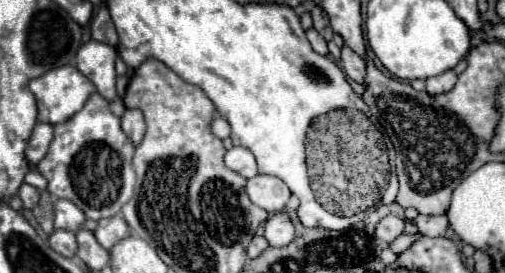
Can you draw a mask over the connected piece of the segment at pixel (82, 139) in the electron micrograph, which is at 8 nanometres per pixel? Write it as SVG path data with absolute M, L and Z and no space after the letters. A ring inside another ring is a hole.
M92 92L92 94L90 94L90 98L88 98L88 102L84 104L84 108L82 108L82 110L80 110L78 114L74 114L74 116L72 116L72 118L68 118L66 122L60 122L60 124L56 124L56 126L54 126L54 140L50 142L50 148L48 148L48 154L46 154L46 156L44 156L44 158L42 158L42 160L40 160L38 164L36 164L36 168L38 168L38 172L40 172L40 174L42 174L42 176L44 176L46 180L48 180L48 192L50 192L50 194L52 194L54 198L66 198L66 200L70 200L70 202L74 202L74 204L76 204L76 206L78 206L78 208L80 208L80 210L82 210L82 212L86 214L86 218L92 218L92 220L100 220L100 218L104 218L104 216L116 216L116 214L120 212L120 208L122 208L120 204L124 204L124 200L132 196L132 188L134 188L134 178L136 178L136 176L134 176L134 168L132 168L132 156L134 156L134 144L132 144L132 140L130 140L130 138L128 138L128 136L126 136L126 134L122 132L122 128L120 128L120 118L118 118L116 114L112 114L112 110L110 110L110 106L108 106L108 100L106 100L106 98L102 98L102 96L98 94L98 92ZM88 142L104 142L106 146L110 146L112 150L116 150L116 152L120 154L120 158L122 158L122 170L120 170L120 174L122 174L122 188L120 188L120 194L118 194L118 198L116 198L116 200L112 202L112 206L106 206L106 204L102 206L102 200L94 200L96 204L94 204L94 202L90 202L90 200L82 200L82 198L80 198L80 194L78 194L78 192L74 190L74 184L72 184L72 178L70 178L70 166L72 166L72 160L74 160L74 156L76 156L76 154L78 154L78 152L80 152L80 150L82 150L82 148L84 148L84 146L86 146Z

